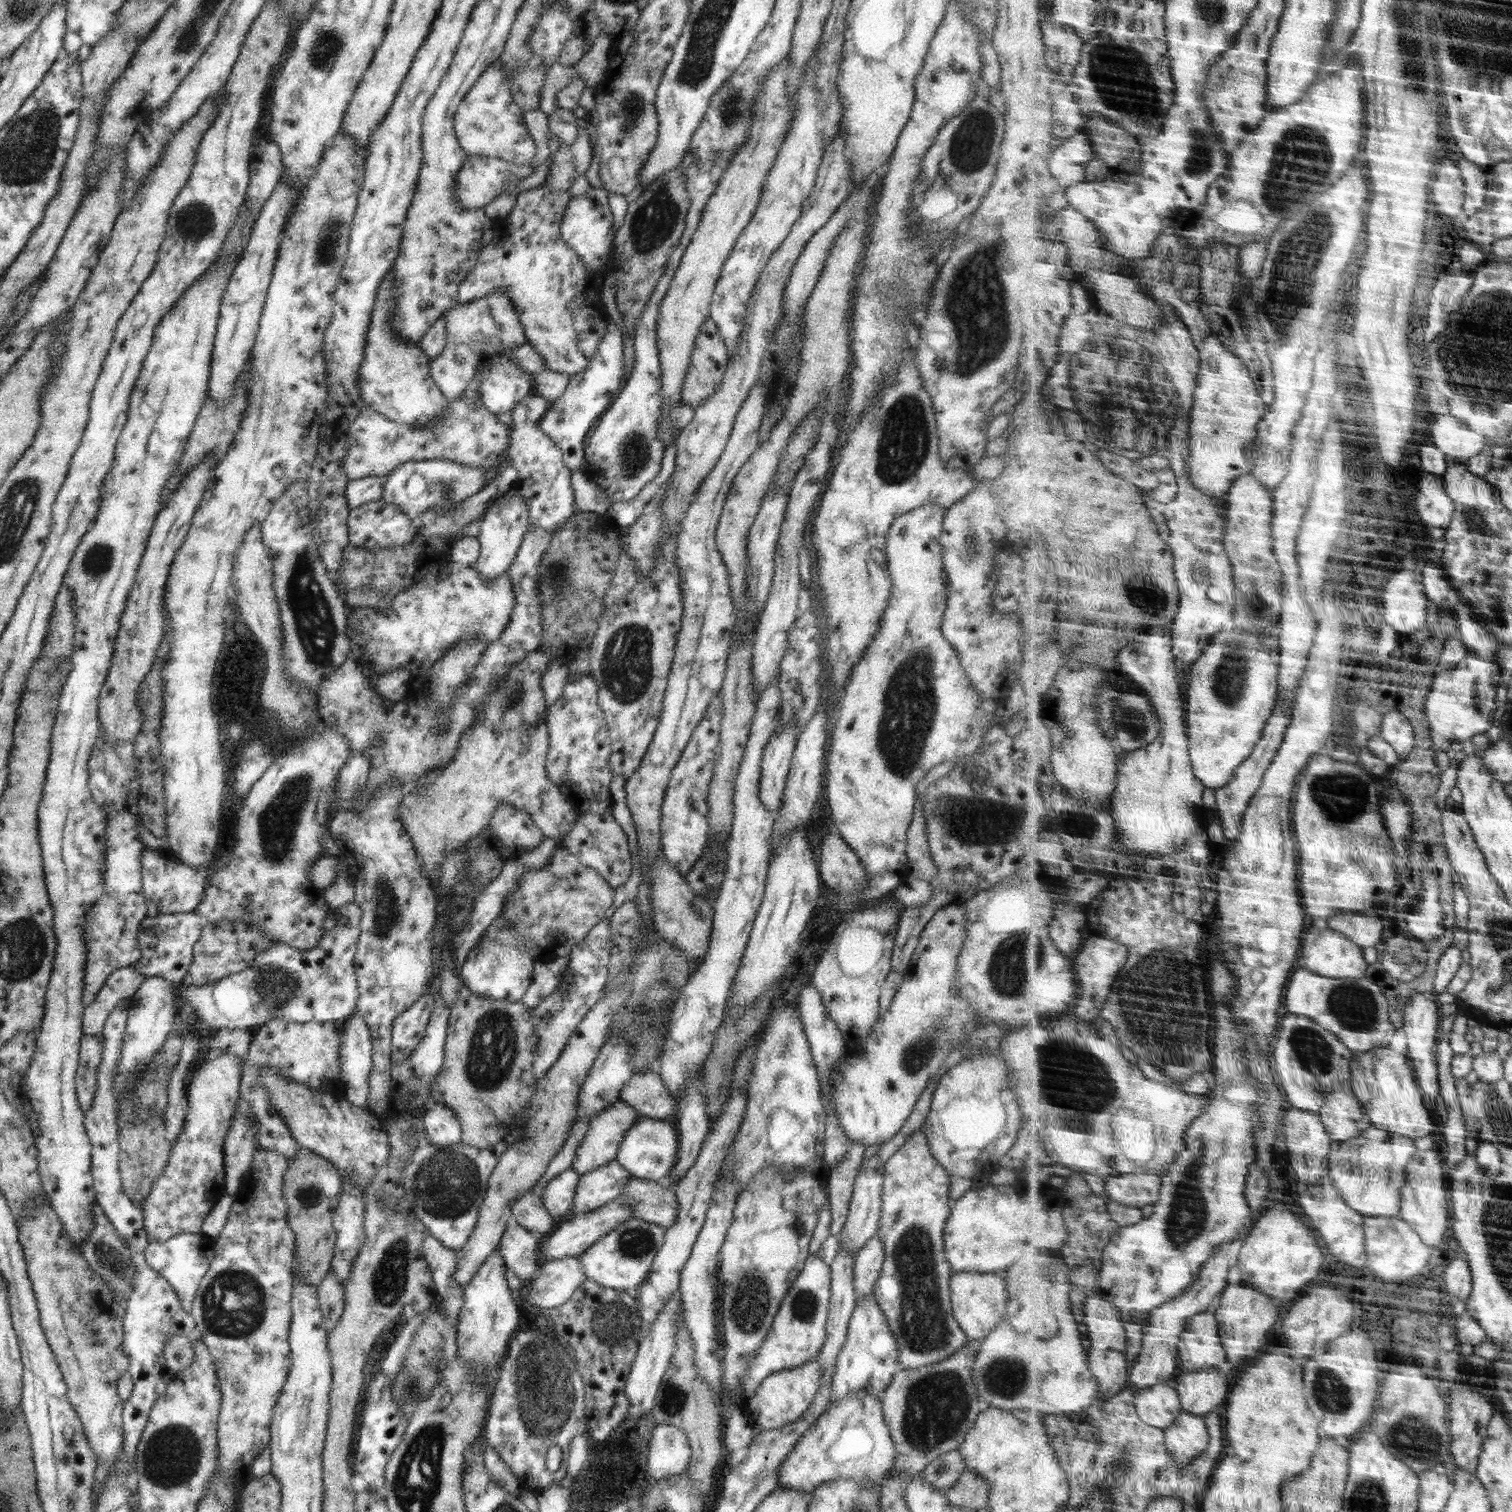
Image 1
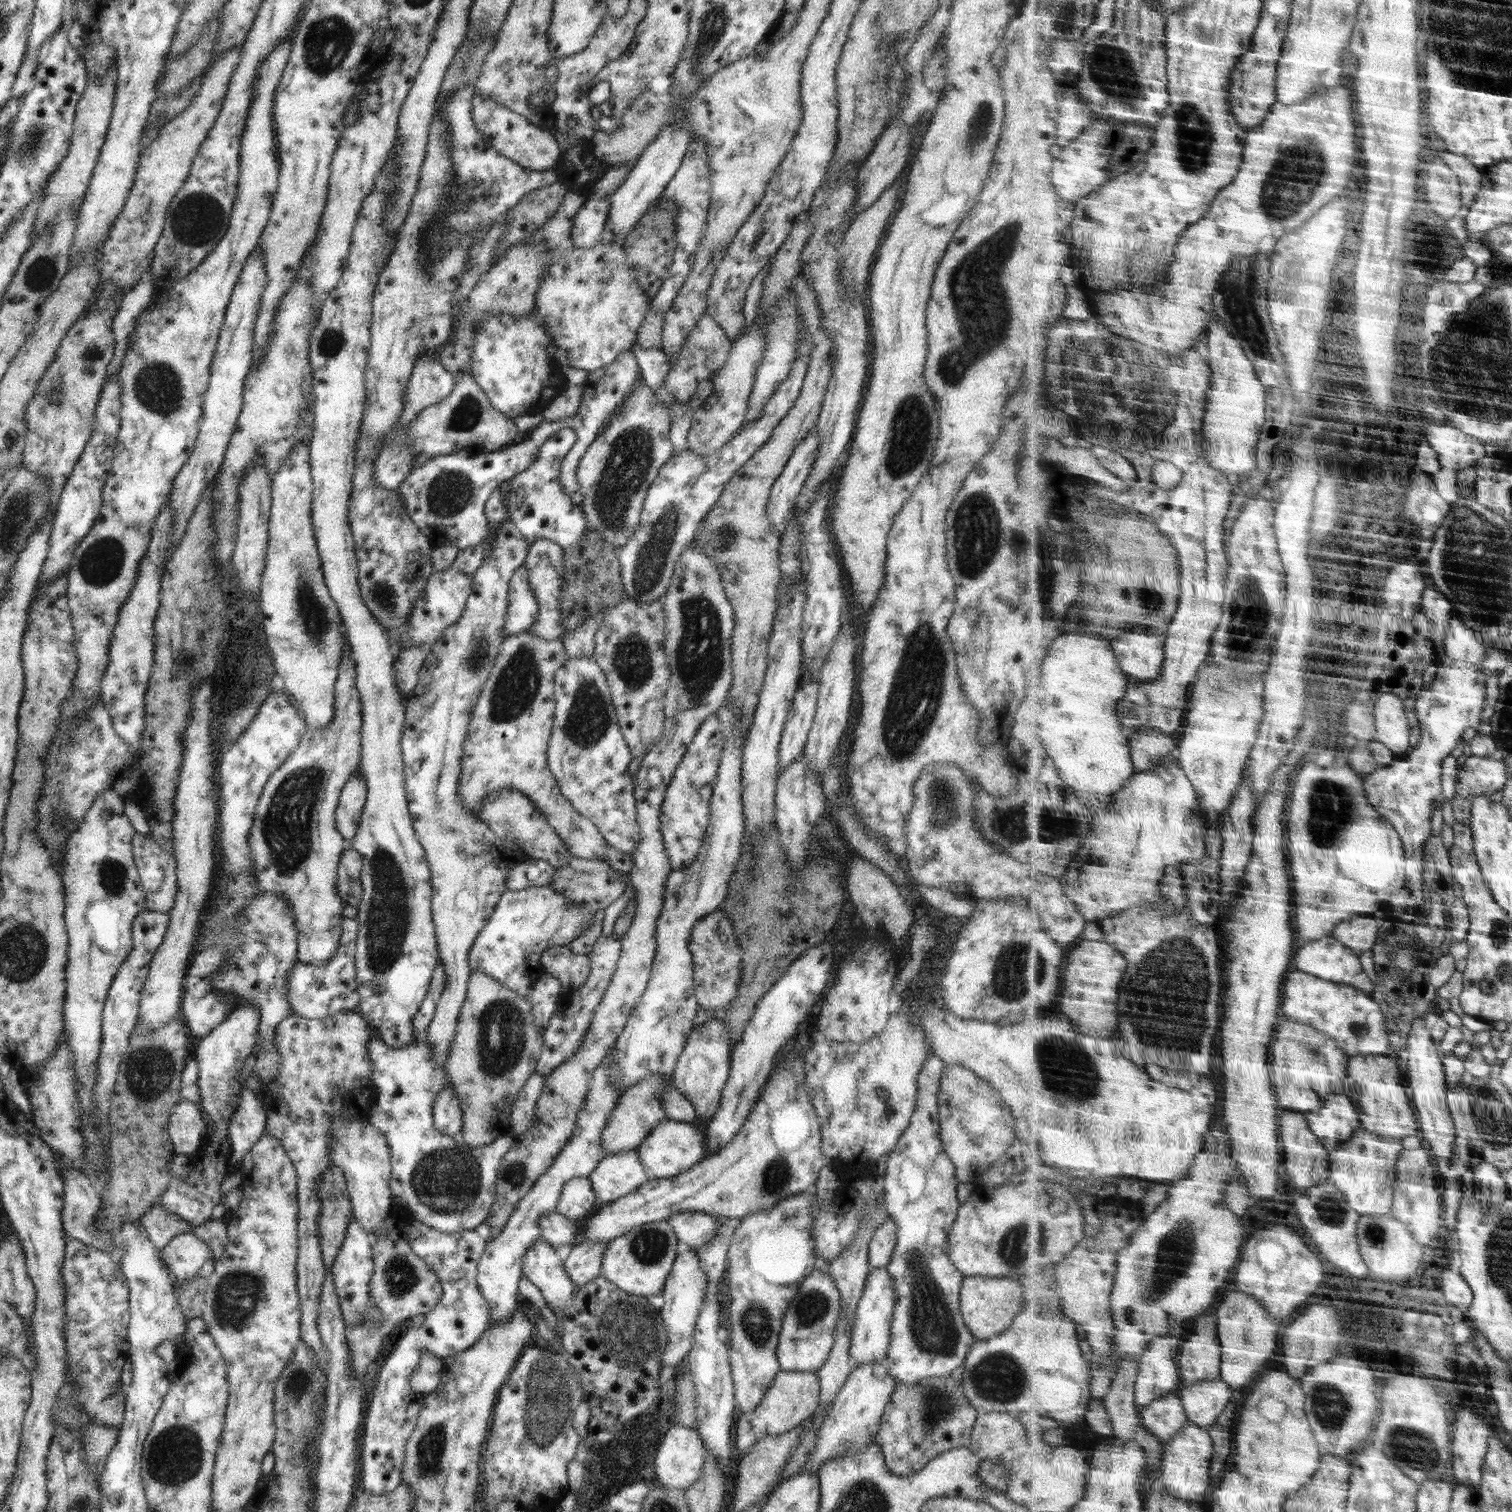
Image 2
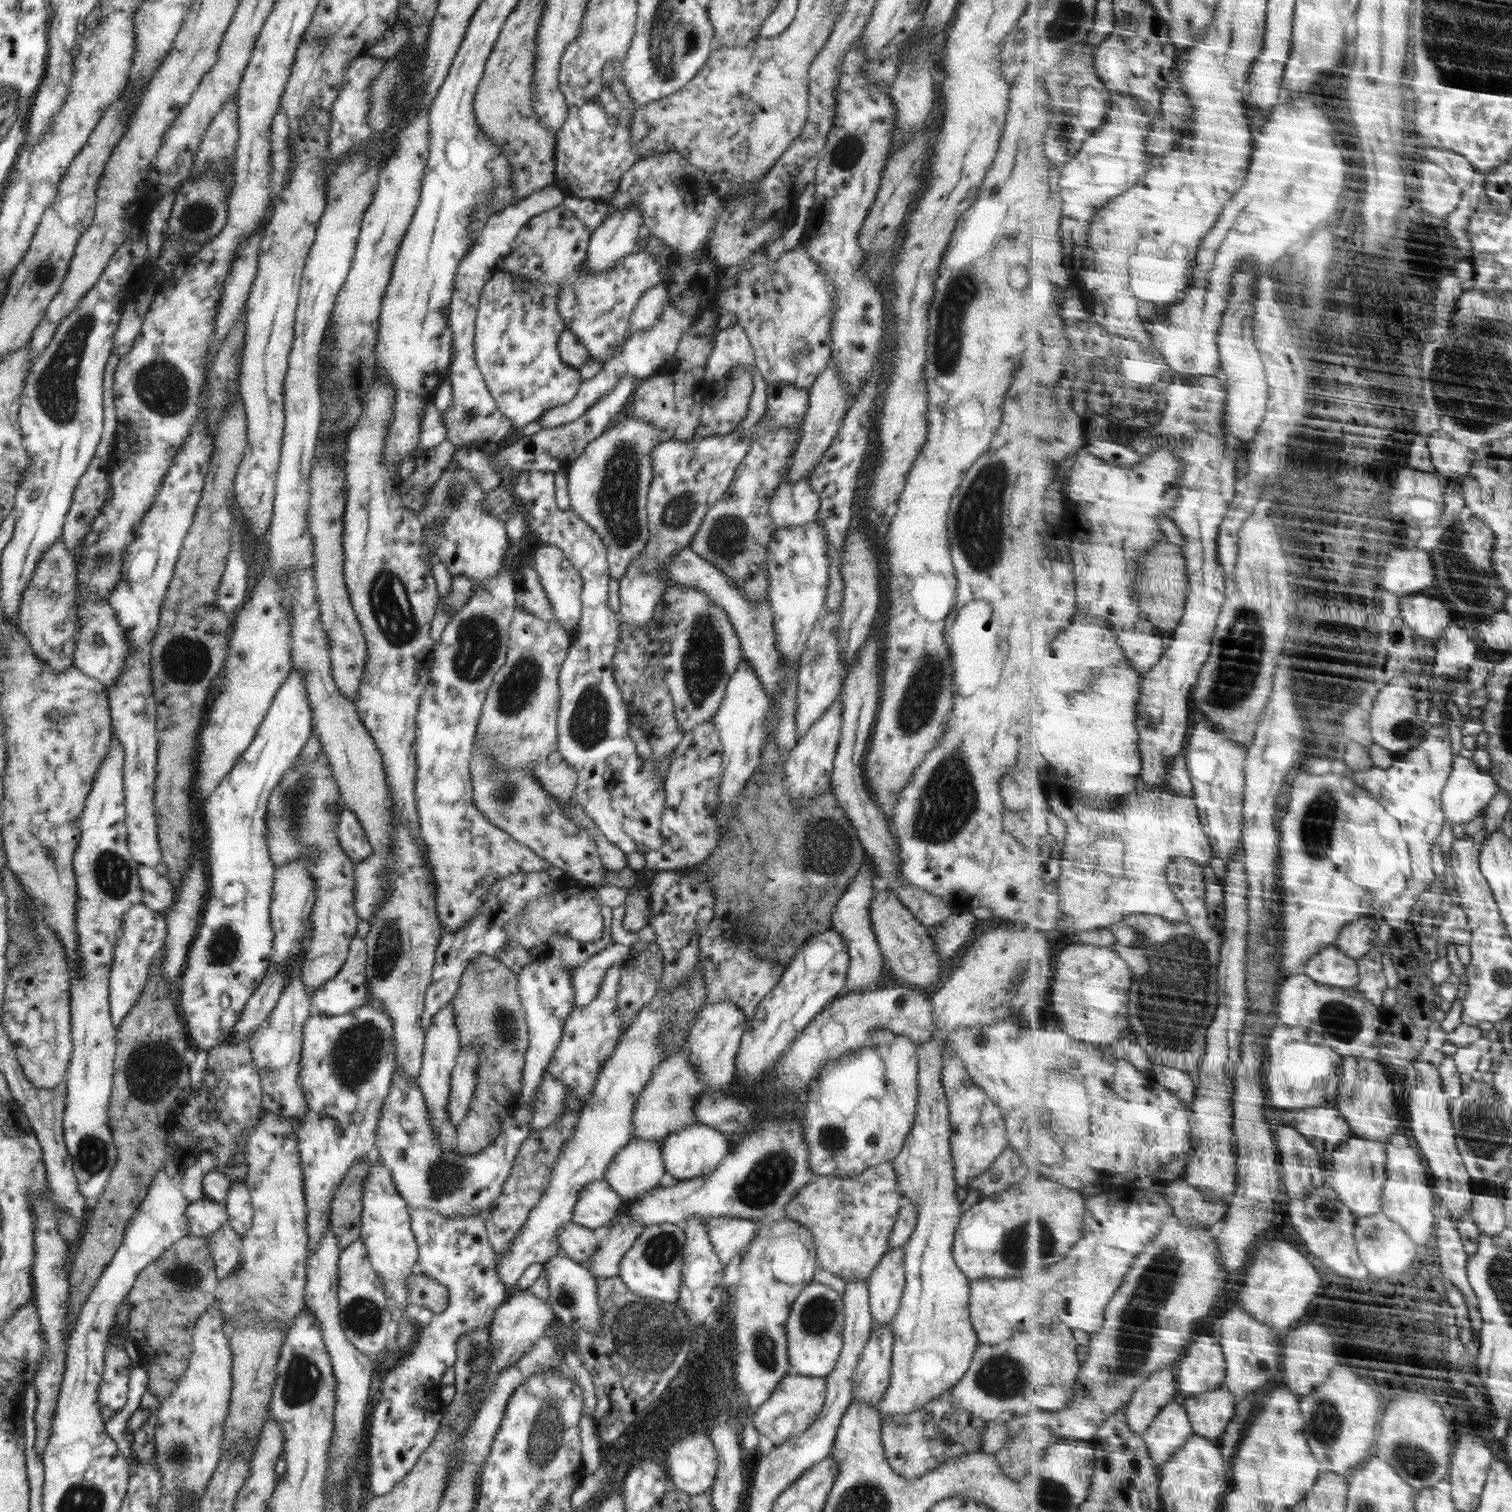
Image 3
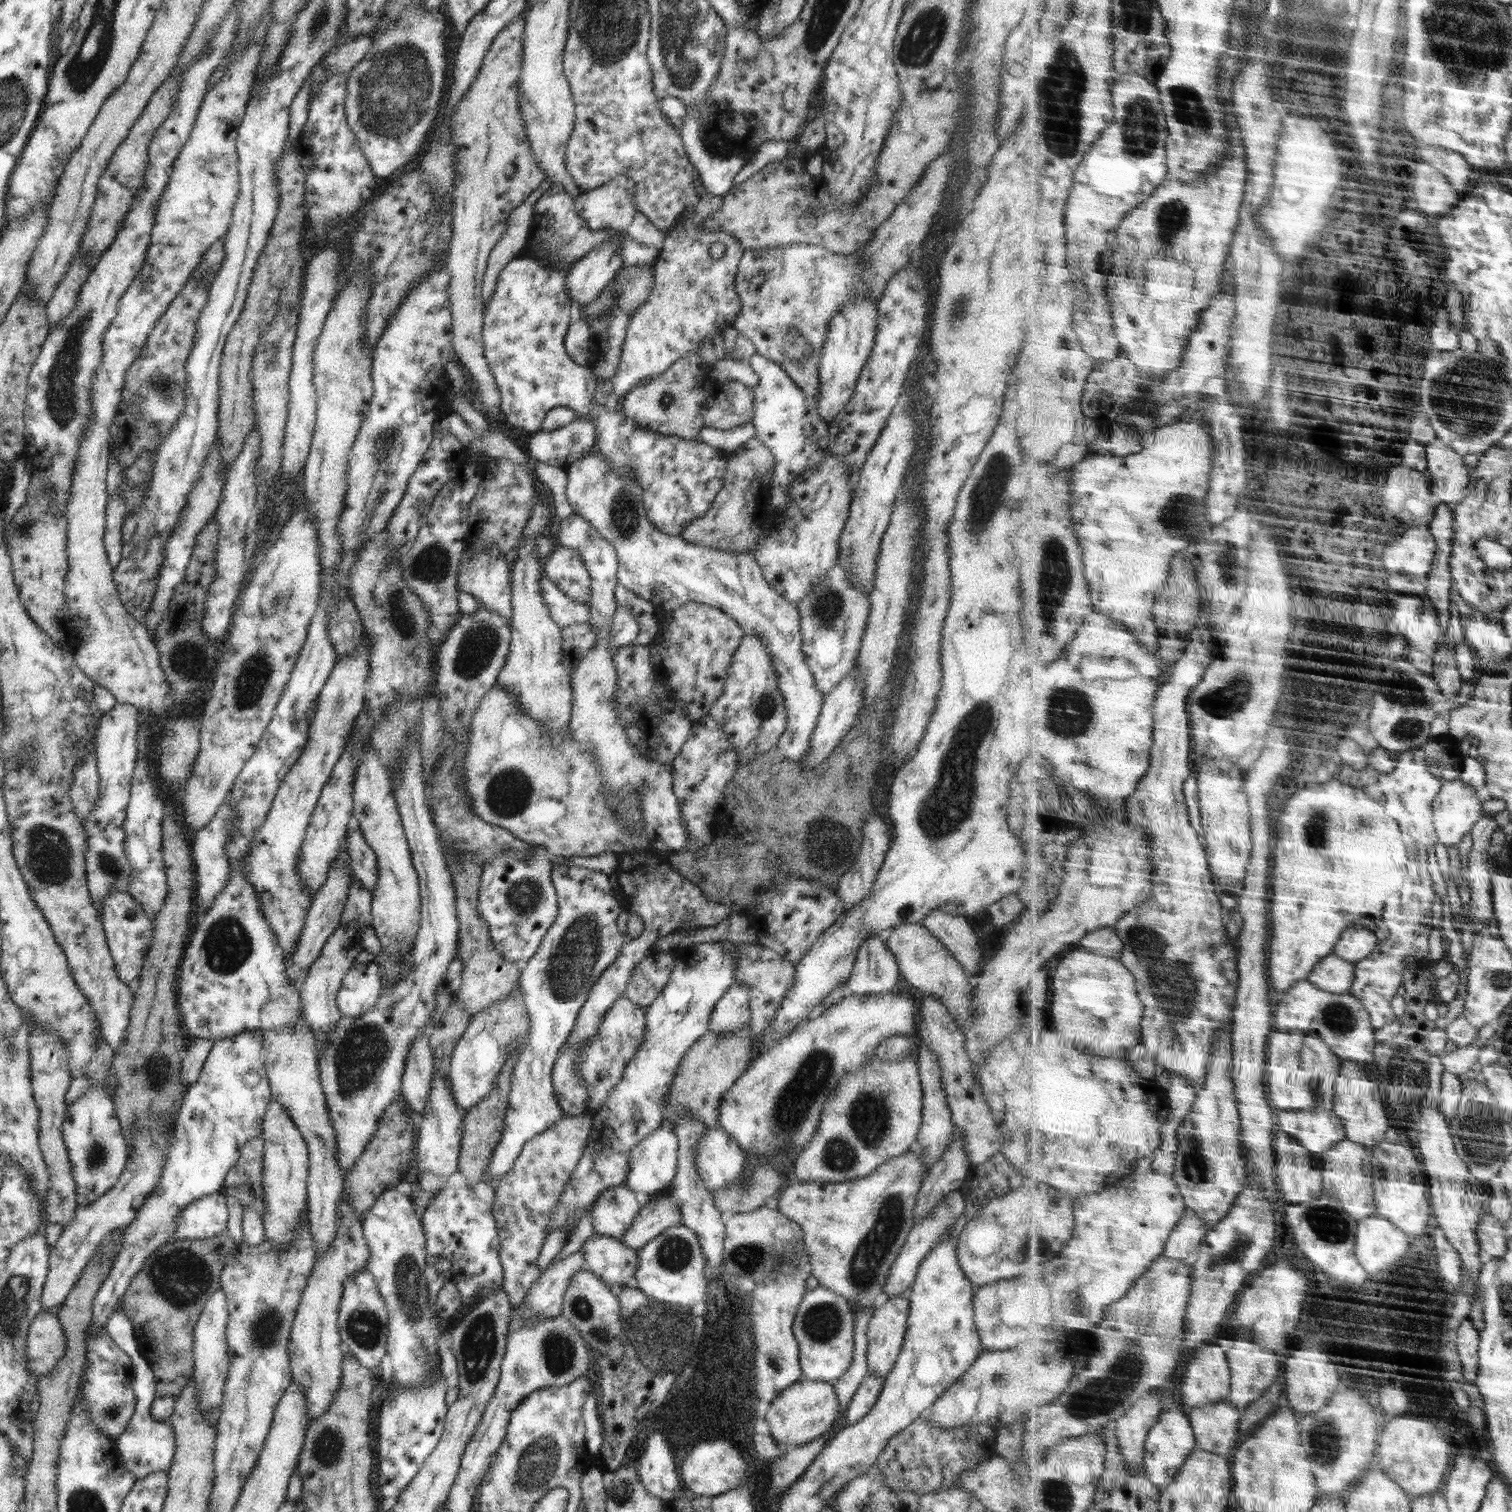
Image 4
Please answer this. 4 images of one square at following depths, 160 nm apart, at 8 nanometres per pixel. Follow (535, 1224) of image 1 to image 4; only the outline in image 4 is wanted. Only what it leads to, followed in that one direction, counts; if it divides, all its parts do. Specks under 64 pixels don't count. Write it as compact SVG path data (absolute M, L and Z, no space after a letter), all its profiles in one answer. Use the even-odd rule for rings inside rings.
M594 1234L581 1246L588 1270L606 1284L634 1285L638 1248L630 1248L619 1239Z

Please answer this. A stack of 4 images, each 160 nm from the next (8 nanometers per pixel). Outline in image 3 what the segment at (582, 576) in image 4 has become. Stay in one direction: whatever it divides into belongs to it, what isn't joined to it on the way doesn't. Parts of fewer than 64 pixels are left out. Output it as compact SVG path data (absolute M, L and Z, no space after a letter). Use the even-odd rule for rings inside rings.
M554 545L535 547L534 570L539 576L540 584L545 590L550 605L554 608L554 617L558 625L564 626L566 632L571 632L574 626L580 623L580 614L582 608L581 592L583 587L582 577L574 565L563 555L563 552Z

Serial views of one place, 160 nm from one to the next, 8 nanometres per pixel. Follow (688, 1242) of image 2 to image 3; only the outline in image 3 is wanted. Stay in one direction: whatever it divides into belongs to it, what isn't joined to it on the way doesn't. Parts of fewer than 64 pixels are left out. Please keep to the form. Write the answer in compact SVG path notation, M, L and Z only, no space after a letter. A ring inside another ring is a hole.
M707 1217L708 1236L721 1262L726 1265L734 1256L741 1256L753 1243L762 1224L758 1220Z

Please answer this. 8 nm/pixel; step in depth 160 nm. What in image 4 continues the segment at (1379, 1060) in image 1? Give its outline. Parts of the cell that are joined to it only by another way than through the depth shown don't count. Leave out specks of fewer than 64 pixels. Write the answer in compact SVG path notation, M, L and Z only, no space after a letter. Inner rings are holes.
M1345 1061L1341 1076L1337 1083L1337 1098L1335 1113L1340 1122L1346 1127L1350 1140L1366 1146L1380 1145L1386 1141L1386 1132L1390 1130L1390 1116L1384 1100L1382 1100L1382 1086L1372 1074L1362 1066L1360 1061Z

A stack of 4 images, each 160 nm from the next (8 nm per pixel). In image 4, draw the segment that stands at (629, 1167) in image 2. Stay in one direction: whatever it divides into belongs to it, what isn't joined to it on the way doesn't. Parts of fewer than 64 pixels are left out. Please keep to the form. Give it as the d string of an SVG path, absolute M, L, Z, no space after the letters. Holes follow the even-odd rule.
M661 1126L645 1136L638 1146L631 1150L631 1169L627 1172L623 1184L632 1192L654 1194L656 1191L670 1185L677 1171L678 1139L675 1132L668 1126Z

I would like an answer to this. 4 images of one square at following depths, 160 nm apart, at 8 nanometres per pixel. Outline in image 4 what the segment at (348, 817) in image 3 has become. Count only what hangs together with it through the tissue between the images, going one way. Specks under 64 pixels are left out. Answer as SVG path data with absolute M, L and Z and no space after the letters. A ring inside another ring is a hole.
M355 823L347 830L345 851L350 856L350 866L354 876L358 877L366 890L373 893L378 882L377 858Z

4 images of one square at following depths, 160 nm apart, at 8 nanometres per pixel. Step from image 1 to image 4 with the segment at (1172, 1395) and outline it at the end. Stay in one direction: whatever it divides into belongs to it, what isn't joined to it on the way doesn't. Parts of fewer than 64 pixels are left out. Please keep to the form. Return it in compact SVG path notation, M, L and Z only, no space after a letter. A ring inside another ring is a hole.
M1172 1407L1161 1414L1161 1420L1150 1431L1147 1440L1147 1453L1144 1466L1147 1468L1147 1475L1150 1481L1161 1488L1161 1492L1166 1485L1175 1482L1182 1466L1189 1460L1191 1454L1199 1448L1197 1434L1193 1427L1193 1422L1188 1414L1180 1408Z

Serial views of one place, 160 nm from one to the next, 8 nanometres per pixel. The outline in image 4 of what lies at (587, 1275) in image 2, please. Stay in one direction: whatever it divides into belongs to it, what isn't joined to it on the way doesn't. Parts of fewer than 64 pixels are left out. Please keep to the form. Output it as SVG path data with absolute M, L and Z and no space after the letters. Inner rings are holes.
M671 1195L662 1196L656 1201L650 1200L646 1206L641 1208L632 1226L618 1239L630 1248L639 1249L672 1226L682 1226L679 1202L676 1202Z

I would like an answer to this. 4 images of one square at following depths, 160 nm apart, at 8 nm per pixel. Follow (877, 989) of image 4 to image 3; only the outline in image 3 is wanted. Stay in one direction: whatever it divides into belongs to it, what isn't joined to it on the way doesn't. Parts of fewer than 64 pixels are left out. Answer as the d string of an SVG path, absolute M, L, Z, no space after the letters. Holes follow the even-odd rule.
M866 858L858 874L854 876L854 881L843 892L831 914L831 926L843 938L850 957L845 992L871 990L884 976L885 957L877 943L869 915L875 880L873 864L871 864L869 858Z

